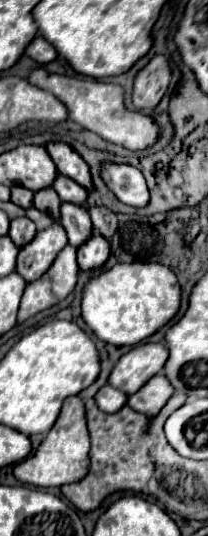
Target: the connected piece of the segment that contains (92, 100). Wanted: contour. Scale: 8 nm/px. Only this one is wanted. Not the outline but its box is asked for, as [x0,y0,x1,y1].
[29,69,161,151]

